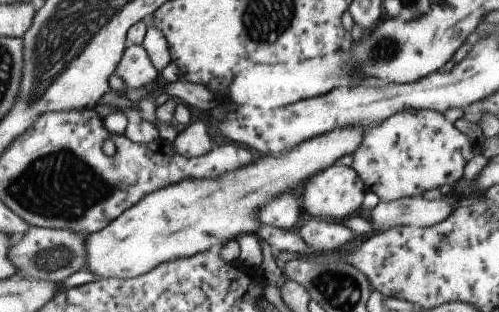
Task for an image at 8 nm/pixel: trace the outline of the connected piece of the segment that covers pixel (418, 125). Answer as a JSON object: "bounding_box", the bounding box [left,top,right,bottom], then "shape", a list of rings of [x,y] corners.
{"bounding_box":[351,109,481,201],"shape":[[[421,109],[416,112],[399,111],[379,124],[364,128],[363,138],[351,155],[351,168],[361,179],[365,189],[375,193],[381,201],[419,197],[425,190],[448,189],[461,178],[464,166],[473,155],[480,154],[481,144],[472,144],[462,132],[447,121],[443,113]]]}

